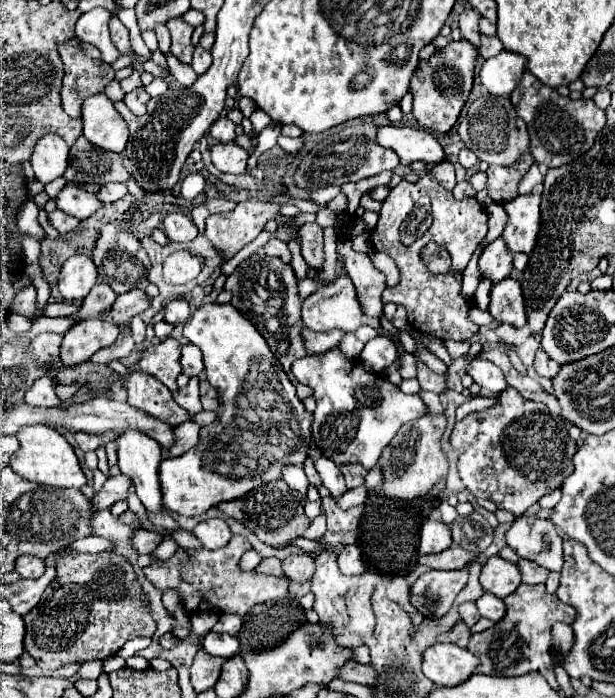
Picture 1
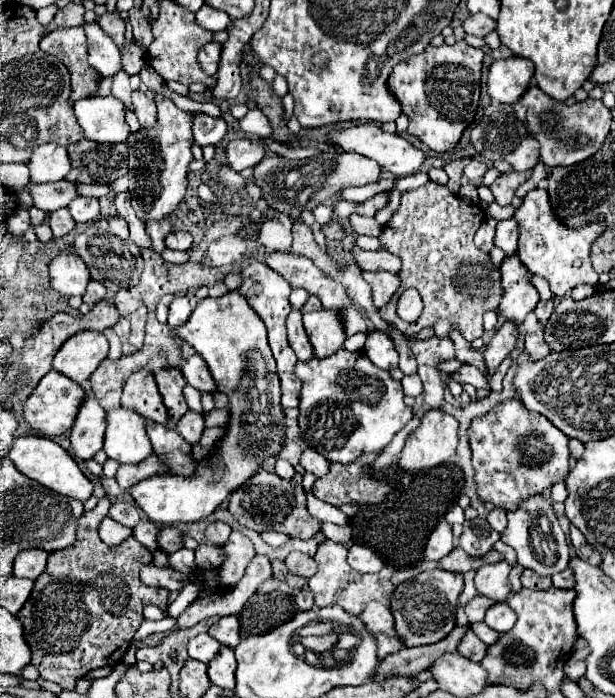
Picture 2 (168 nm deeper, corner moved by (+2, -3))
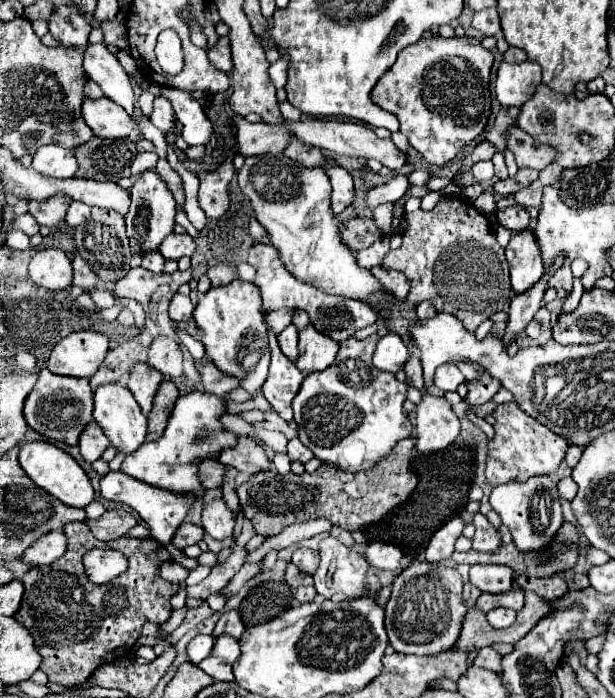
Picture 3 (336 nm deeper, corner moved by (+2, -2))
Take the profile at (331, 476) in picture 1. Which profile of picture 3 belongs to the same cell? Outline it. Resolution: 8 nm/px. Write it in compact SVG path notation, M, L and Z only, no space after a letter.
M295 437L295 439L289 441L287 453L289 453L291 461L299 461L299 463L307 463L309 459L313 459L313 453L299 441L299 437Z

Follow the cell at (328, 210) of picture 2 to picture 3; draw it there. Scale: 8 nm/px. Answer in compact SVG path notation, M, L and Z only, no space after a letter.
M327 157L325 159L325 173L329 175L331 179L331 187L333 187L333 195L331 195L331 211L333 215L339 215L343 213L351 201L353 201L353 195L355 195L355 189L353 189L353 177L339 165L335 165L333 157Z

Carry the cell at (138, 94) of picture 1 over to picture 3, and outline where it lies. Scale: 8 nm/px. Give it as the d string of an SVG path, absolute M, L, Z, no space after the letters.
M157 97L153 101L153 113L149 115L149 119L161 131L167 131L173 125L173 111L171 111L169 101L165 101L165 97Z

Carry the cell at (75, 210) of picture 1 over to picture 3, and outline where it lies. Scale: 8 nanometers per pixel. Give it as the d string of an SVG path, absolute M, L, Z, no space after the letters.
M73 201L71 207L67 209L65 223L71 225L71 227L77 227L77 225L81 225L81 223L85 223L89 219L89 213L91 213L91 207L89 205L79 203L79 201Z

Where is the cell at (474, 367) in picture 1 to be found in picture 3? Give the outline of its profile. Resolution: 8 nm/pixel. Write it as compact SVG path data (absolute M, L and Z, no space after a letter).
M441 365L435 371L435 387L441 391L455 391L461 383L465 383L465 377L455 365Z

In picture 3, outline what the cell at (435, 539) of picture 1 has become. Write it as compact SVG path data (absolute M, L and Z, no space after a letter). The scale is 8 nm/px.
M453 517L441 529L437 529L437 533L433 533L433 537L429 539L429 545L425 549L429 563L439 563L453 555L453 551L455 551L453 545L455 545L455 539L461 535L463 525L465 523L459 517Z

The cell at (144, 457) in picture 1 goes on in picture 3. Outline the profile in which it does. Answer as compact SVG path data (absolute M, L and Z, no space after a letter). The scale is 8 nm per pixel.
M109 383L109 385L101 385L95 391L93 417L101 425L103 433L109 437L111 445L117 451L121 451L125 455L131 455L131 453L135 453L145 443L145 437L147 437L147 419L141 413L141 409L139 409L133 393L127 387L123 387L123 385Z

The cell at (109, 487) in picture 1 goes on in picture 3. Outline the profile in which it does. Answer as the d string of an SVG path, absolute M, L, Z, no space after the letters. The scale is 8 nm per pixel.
M197 389L189 395L179 397L163 437L141 445L135 453L127 455L121 465L121 471L129 477L135 477L161 489L169 489L175 493L195 493L197 497L201 497L205 489L197 479L197 463L207 457L211 459L217 457L221 449L235 445L237 439L235 433L225 431L221 427L219 423L221 415L223 415L223 401L211 393Z

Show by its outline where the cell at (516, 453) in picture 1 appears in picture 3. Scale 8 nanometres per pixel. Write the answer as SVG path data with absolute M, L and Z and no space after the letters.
M515 401L497 405L495 413L495 437L487 443L487 481L491 487L505 481L527 481L533 475L551 475L559 469L567 453L567 441L555 435L551 429L533 421L525 411L519 409Z

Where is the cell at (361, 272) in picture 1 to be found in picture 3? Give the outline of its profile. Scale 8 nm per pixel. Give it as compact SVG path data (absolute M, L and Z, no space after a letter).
M373 267L371 273L373 273L373 277L377 277L381 287L389 295L393 295L399 301L403 301L407 297L407 293L409 293L409 279L403 273L393 271L393 269L385 269L385 267Z

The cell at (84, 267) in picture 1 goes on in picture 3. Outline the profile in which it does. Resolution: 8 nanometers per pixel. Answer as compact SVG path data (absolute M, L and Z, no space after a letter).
M39 249L29 263L29 275L45 289L69 289L73 285L73 263L61 249Z

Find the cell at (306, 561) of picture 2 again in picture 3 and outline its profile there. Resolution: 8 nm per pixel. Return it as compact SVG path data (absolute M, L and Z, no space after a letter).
M297 549L293 553L293 559L291 559L303 573L309 573L313 575L319 567L319 553L313 551L313 549Z

